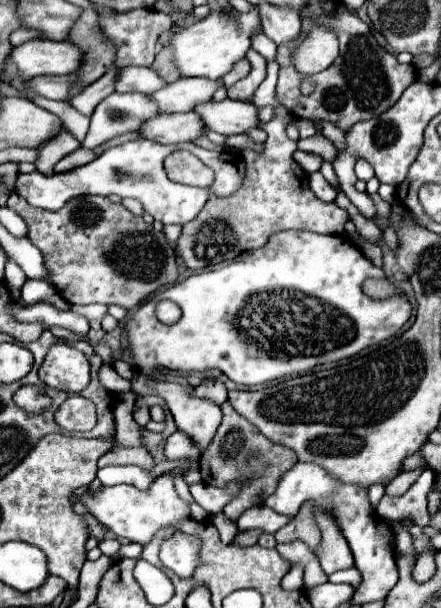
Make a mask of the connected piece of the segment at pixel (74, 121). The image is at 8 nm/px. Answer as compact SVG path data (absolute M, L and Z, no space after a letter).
M34 94L30 100L42 108L46 108L46 110L52 110L52 114L56 114L56 116L60 116L60 120L64 120L64 128L68 132L72 132L76 140L80 140L80 142L84 140L84 136L88 132L90 118L80 114L76 108L72 108L70 102L52 102L52 100L42 98L40 94Z

